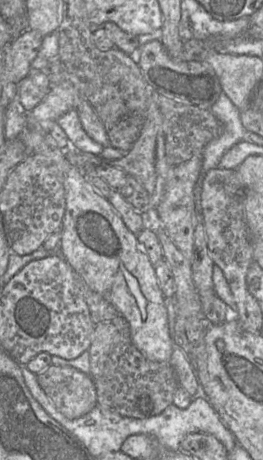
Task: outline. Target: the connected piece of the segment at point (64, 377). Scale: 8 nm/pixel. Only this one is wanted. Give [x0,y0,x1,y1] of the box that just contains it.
[37,364,97,420]

